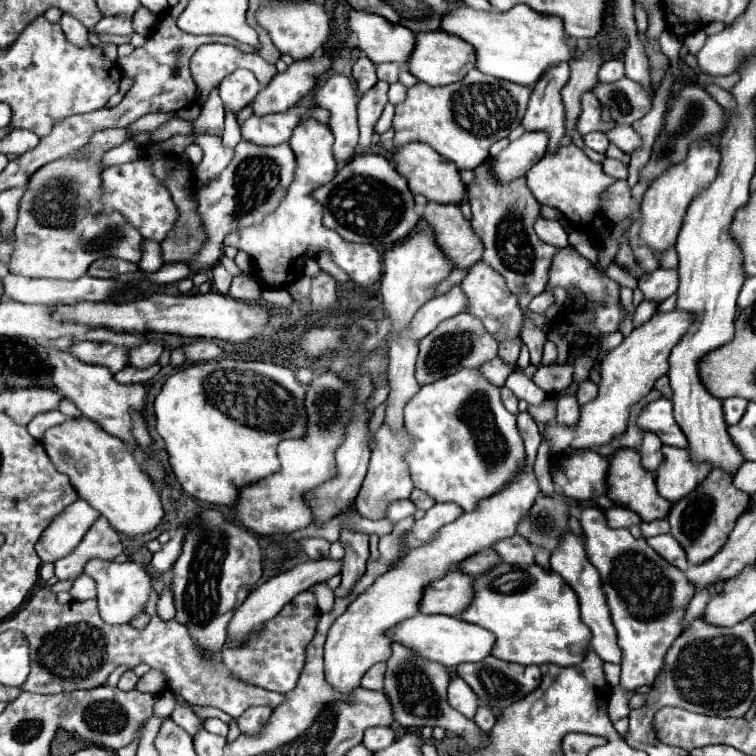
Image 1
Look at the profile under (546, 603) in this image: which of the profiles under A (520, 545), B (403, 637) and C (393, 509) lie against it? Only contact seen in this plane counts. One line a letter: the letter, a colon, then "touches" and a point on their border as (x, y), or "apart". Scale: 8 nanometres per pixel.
A: touches (516, 564)
B: touches (482, 627)
C: apart

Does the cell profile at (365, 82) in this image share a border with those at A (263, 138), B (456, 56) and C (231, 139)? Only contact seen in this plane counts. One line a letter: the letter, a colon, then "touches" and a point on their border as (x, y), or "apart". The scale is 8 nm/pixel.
A: apart
B: apart
C: apart

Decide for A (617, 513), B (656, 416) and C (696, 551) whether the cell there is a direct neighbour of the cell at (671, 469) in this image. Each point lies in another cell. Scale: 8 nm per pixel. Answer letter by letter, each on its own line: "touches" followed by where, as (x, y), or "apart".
A: apart
B: touches (674, 446)
C: touches (693, 489)

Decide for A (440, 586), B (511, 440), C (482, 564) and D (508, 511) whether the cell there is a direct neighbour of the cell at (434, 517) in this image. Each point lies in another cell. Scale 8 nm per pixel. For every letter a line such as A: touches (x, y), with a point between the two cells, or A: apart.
A: apart
B: touches (454, 503)
C: apart
D: touches (435, 533)

